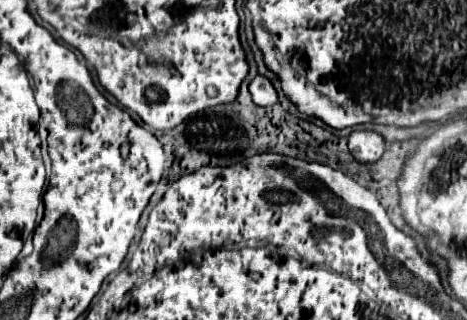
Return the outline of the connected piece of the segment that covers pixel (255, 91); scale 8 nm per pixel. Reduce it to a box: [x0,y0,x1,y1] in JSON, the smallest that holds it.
[249,76,277,108]

